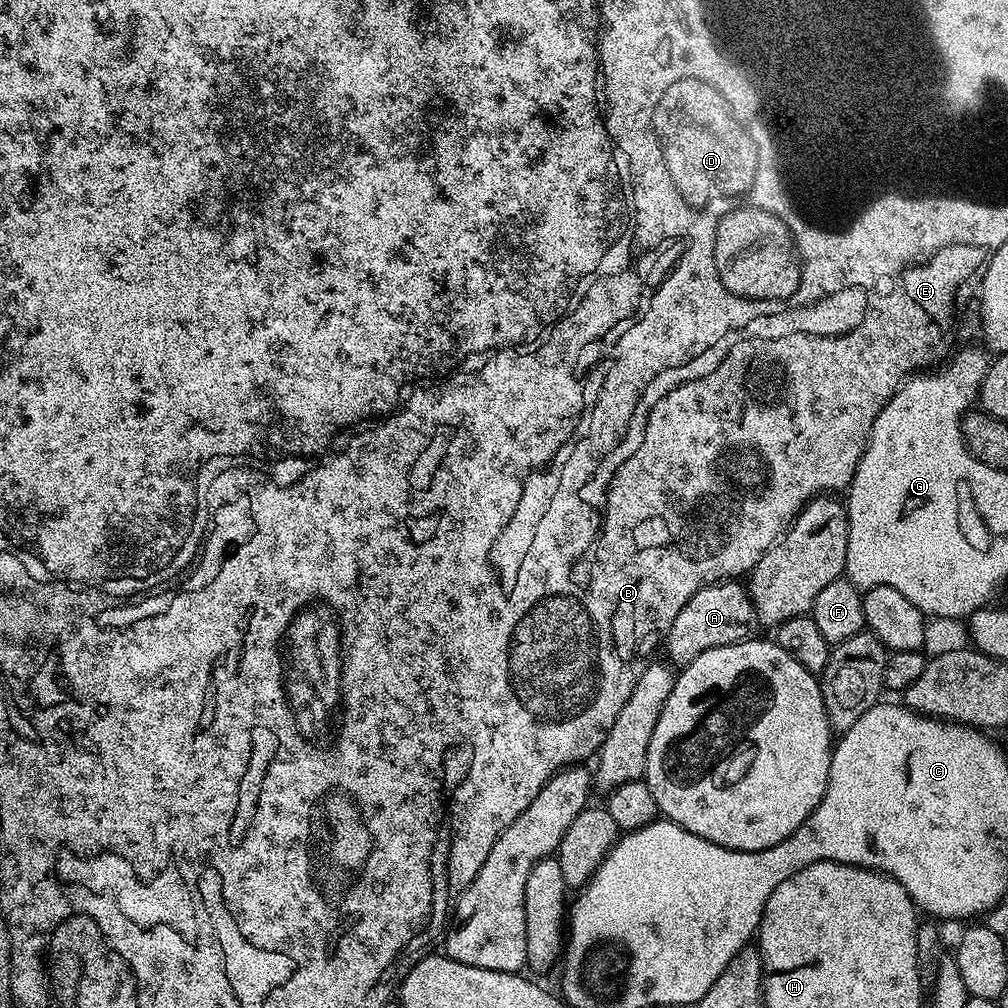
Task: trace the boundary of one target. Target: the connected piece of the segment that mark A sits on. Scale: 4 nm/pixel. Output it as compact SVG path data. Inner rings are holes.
M730 579L706 586L698 590L698 594L694 594L694 598L690 598L690 602L682 606L682 610L678 610L678 618L674 618L666 634L669 656L667 659L676 666L694 662L694 658L698 658L698 654L706 650L736 644L745 639L751 633L748 631L751 630L752 624L756 623L756 605L743 583Z

